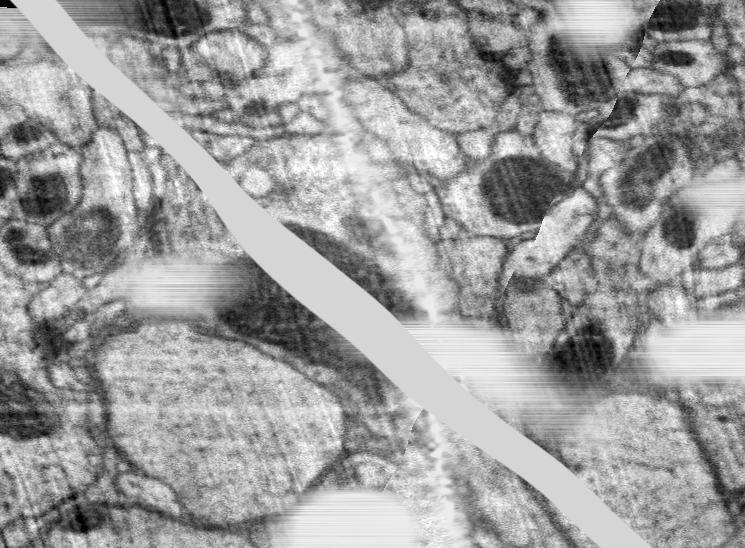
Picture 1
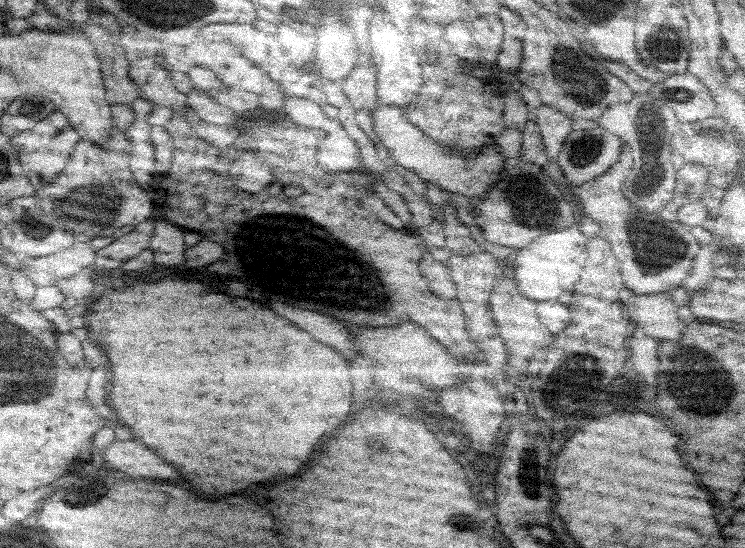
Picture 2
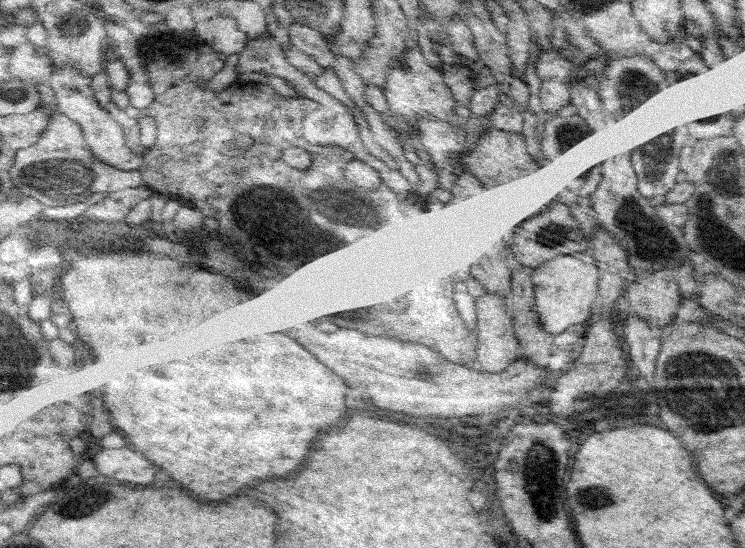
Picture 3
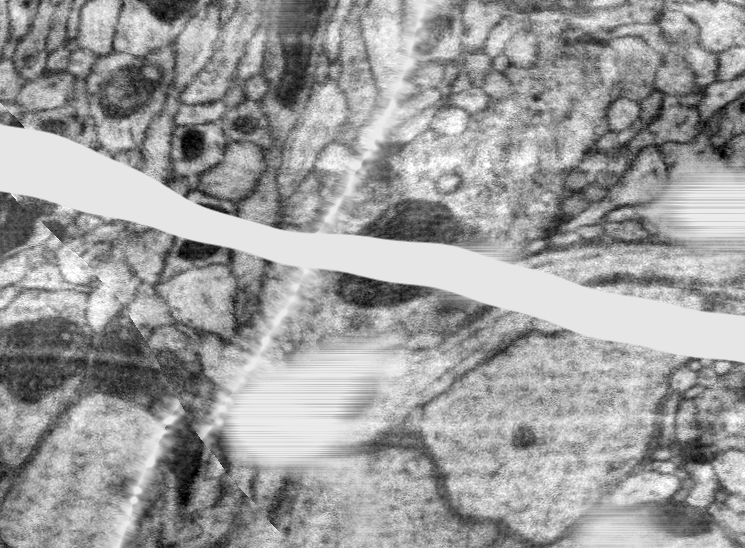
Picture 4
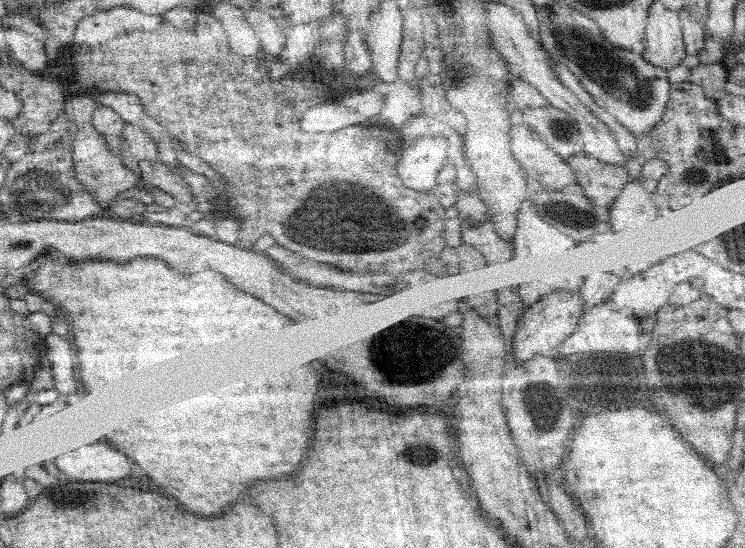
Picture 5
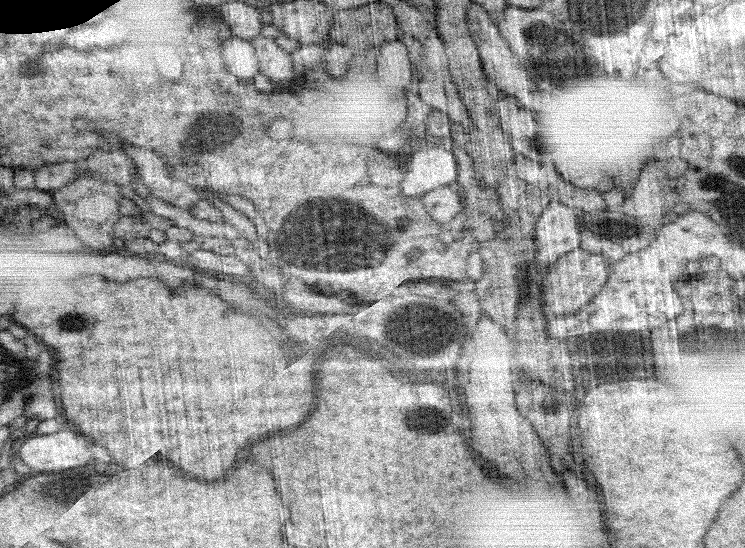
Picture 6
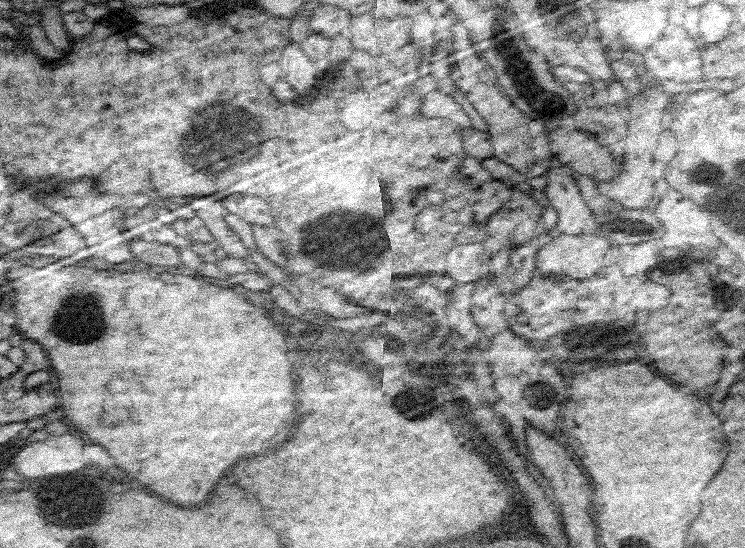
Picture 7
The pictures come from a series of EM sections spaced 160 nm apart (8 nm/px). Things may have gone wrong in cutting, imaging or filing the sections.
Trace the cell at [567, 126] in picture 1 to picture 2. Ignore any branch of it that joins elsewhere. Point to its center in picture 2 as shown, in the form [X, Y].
[554, 124]

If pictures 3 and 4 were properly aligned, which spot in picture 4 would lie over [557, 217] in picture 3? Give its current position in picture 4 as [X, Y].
[212, 197]

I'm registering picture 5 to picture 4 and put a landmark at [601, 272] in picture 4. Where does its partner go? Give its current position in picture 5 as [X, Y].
[152, 254]

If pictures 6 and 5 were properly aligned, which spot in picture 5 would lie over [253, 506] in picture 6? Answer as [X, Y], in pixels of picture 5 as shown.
[247, 542]

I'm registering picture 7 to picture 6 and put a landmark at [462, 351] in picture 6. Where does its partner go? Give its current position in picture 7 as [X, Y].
[449, 344]

